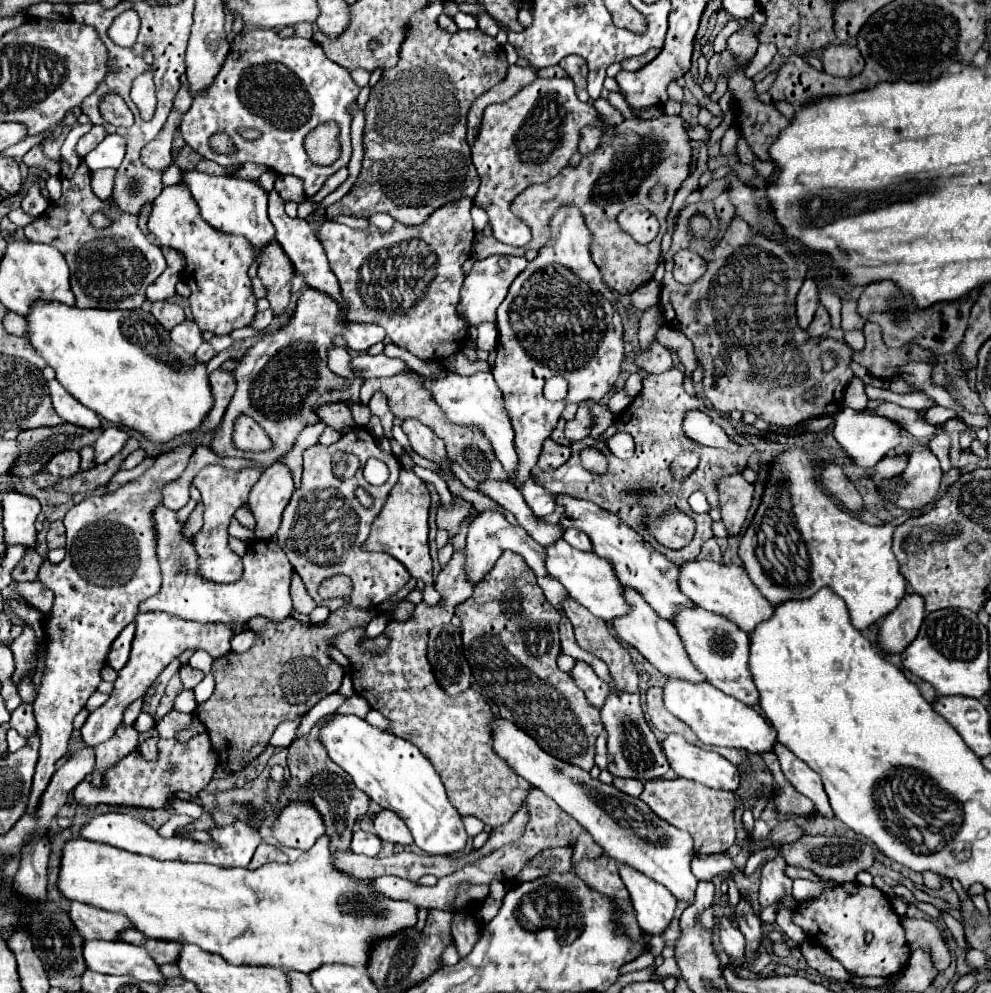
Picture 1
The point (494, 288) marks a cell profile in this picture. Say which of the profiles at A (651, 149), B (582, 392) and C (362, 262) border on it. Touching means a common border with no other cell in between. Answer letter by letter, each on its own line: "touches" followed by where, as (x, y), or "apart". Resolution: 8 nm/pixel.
A: touches (500, 254)
B: touches (508, 290)
C: touches (458, 302)

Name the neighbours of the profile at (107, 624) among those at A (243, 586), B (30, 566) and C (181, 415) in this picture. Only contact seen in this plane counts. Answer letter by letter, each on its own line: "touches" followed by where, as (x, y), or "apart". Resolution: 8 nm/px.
A: touches (157, 558)
B: touches (39, 569)
C: touches (212, 406)

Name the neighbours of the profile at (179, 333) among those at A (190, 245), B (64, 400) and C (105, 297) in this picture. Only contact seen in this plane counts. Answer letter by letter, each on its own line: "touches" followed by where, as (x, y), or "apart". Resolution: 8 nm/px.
A: touches (197, 325)
B: apart
C: apart

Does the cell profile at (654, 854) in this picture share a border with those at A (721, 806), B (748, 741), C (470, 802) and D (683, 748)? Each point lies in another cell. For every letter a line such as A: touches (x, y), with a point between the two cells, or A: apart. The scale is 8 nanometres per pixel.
A: touches (669, 823)
B: apart
C: touches (504, 760)
D: apart

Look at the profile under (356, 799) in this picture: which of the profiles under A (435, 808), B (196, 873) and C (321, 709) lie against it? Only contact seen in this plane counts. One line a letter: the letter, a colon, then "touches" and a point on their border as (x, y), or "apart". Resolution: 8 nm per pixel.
A: touches (338, 764)
B: touches (327, 843)
C: touches (314, 724)

